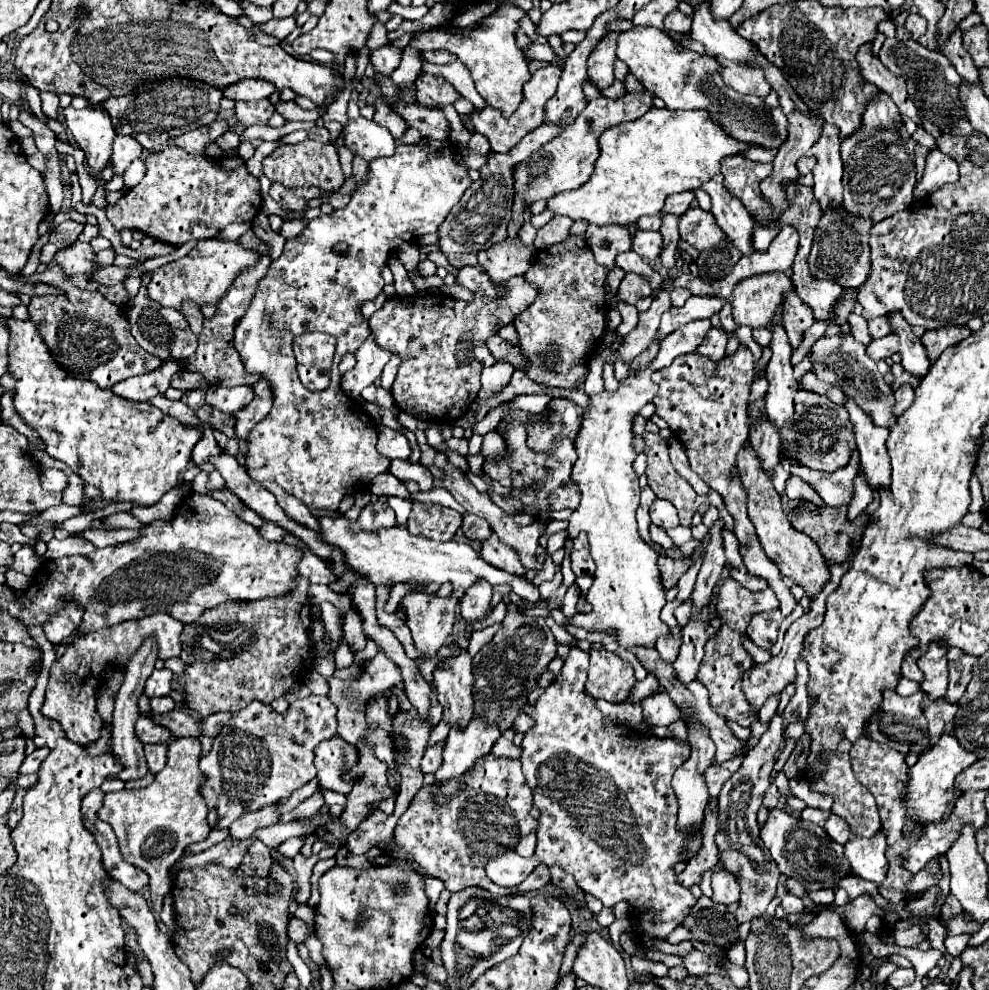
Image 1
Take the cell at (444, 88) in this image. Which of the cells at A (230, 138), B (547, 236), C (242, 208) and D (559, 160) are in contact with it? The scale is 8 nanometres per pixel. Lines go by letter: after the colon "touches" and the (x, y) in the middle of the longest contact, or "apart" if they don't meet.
A: apart
B: apart
C: apart
D: apart

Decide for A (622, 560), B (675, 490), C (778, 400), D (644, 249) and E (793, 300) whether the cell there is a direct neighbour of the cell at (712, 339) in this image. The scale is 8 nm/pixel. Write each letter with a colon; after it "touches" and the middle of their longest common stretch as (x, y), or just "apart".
A: touches (703, 338)
B: apart
C: apart
D: apart
E: apart

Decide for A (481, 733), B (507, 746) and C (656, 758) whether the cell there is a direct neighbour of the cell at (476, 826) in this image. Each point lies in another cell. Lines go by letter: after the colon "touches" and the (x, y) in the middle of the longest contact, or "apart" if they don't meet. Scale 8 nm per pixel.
A: touches (475, 763)
B: touches (503, 757)
C: touches (487, 875)

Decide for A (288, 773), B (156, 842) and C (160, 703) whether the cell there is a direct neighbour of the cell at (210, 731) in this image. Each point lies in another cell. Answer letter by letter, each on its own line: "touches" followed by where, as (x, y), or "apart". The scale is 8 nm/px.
A: touches (216, 734)
B: touches (200, 746)
C: apart

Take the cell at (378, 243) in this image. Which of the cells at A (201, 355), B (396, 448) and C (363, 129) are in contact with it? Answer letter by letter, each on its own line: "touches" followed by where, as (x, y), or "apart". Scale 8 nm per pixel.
A: touches (239, 321)
B: touches (377, 449)
C: touches (384, 156)

